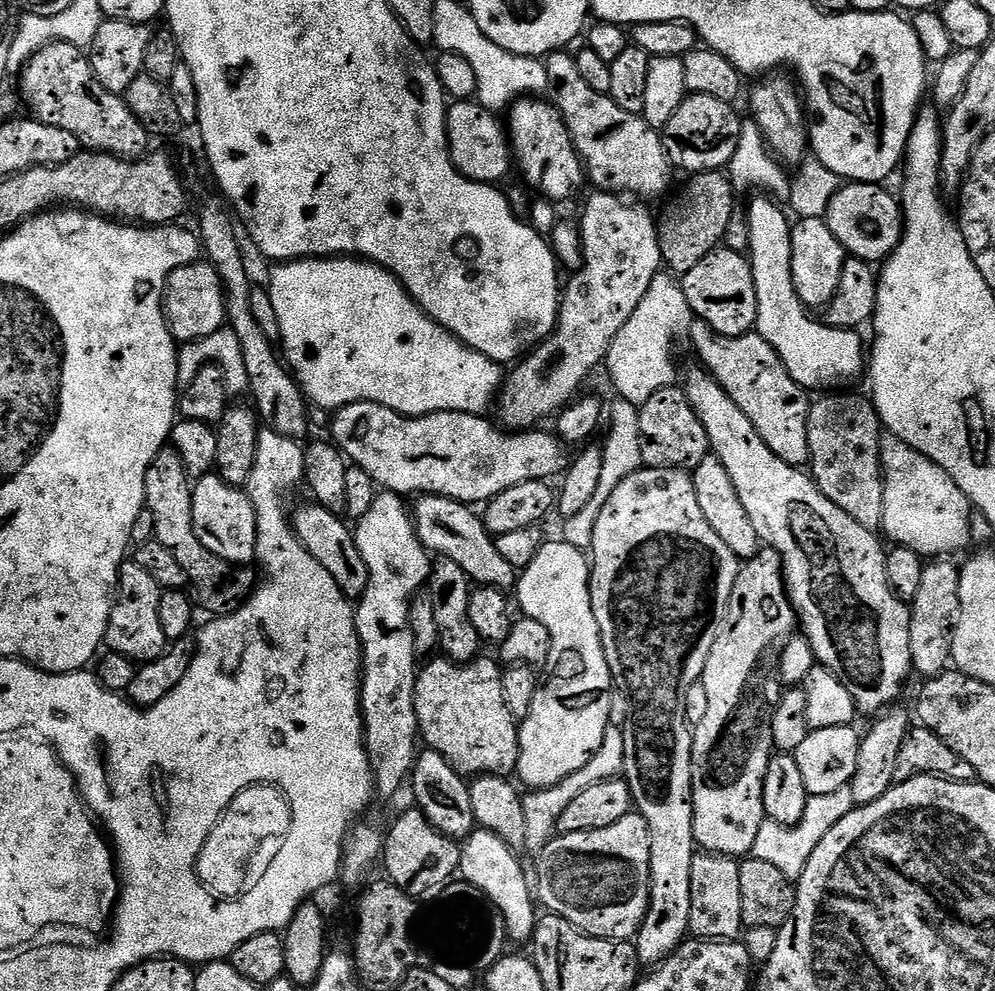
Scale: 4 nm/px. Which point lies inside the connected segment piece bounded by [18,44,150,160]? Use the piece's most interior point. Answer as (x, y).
(58, 84)

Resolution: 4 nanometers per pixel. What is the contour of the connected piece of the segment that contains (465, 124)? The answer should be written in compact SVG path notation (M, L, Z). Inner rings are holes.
M457 100L447 109L448 114L448 149L452 155L452 164L467 180L476 180L479 184L495 185L508 171L513 171L514 157L512 145L503 123L498 121L497 113L484 108L476 100Z

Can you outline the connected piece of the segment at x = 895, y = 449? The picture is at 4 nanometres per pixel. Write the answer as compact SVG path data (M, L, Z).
M891 434L885 435L880 441L880 467L884 476L881 529L892 540L891 543L912 549L921 558L952 558L955 552L971 545L970 520L974 509L966 494L958 490L958 482L954 482L946 470Z

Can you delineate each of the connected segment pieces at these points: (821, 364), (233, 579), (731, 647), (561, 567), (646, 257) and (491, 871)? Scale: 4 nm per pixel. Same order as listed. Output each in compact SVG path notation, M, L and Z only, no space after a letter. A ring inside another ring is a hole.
M764 196L752 201L746 211L748 221L747 255L752 261L754 274L754 294L758 294L758 314L756 315L755 331L782 358L782 366L798 382L798 386L812 394L824 394L829 390L840 390L843 384L848 384L860 371L866 368L866 344L860 341L861 333L847 328L831 328L827 322L815 320L804 303L798 298L794 290L794 278L790 270L790 238L792 237L792 224L788 216L779 208L777 201Z
M165 446L146 470L144 506L154 518L154 539L162 542L162 546L166 546L170 554L174 554L178 566L186 570L188 588L195 603L199 607L201 604L209 612L209 617L229 616L232 612L237 612L252 595L258 576L255 571L251 572L251 567L233 566L218 558L218 554L210 554L210 550L206 550L202 542L198 542L198 534L194 534L192 521L193 487L186 466L182 466L178 450Z
M761 547L753 560L743 561L738 582L730 594L718 638L710 646L702 683L706 690L706 715L692 733L692 805L697 849L714 856L744 858L751 853L754 838L764 825L762 790L766 766L774 755L772 719L782 695L780 659L798 628L798 617L784 587L784 566L773 548Z
M563 539L541 544L534 562L519 573L518 583L514 589L516 600L525 617L542 622L546 626L548 636L552 640L552 649L548 659L546 675L534 694L534 702L530 702L530 714L519 721L520 753L516 763L515 775L520 776L519 783L525 789L549 788L582 770L594 754L598 754L598 746L602 746L602 738L610 727L608 720L612 716L612 696L608 687L614 681L610 674L610 666L604 657L604 649L600 646L600 631L594 618L592 599L590 598L590 560L581 549L565 544Z
M599 190L593 191L593 196L589 198L588 205L584 208L584 213L578 219L578 227L580 230L580 250L582 253L582 263L579 268L571 273L572 281L568 285L563 285L562 295L558 300L558 311L556 314L556 328L550 333L547 340L536 345L531 352L527 353L509 371L506 376L506 383L503 385L502 391L498 396L498 408L500 404L500 420L499 423L508 430L532 430L543 420L551 421L553 417L564 411L573 400L577 399L580 387L588 380L588 375L595 370L596 367L605 363L608 351L610 350L610 342L614 342L614 338L618 334L618 330L622 330L622 326L628 324L630 314L634 314L634 310L638 310L638 302L642 302L642 298L646 298L646 290L650 290L650 282L654 282L654 278L658 275L662 268L662 261L659 250L659 230L657 228L657 217L652 217L646 209L643 208L643 203L632 202L636 204L623 204L621 197L615 192L602 192Z
M473 831L460 849L460 871L463 883L472 884L481 897L489 900L491 907L504 919L504 930L509 941L531 941L538 919L537 901L534 899L530 880L524 877L517 853L493 832Z

